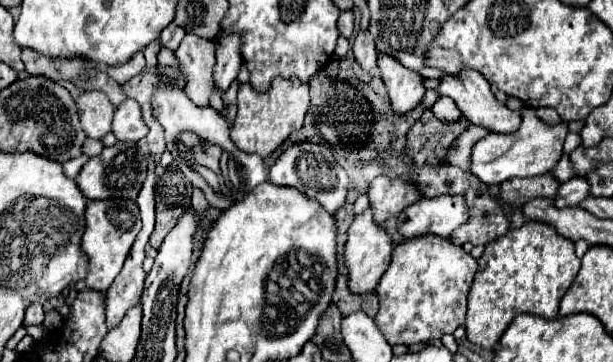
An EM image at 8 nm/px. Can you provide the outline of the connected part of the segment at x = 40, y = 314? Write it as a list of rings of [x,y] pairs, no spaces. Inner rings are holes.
[[[30,304],[26,308],[26,316],[24,316],[24,324],[42,324],[44,322],[44,310],[42,304]]]

